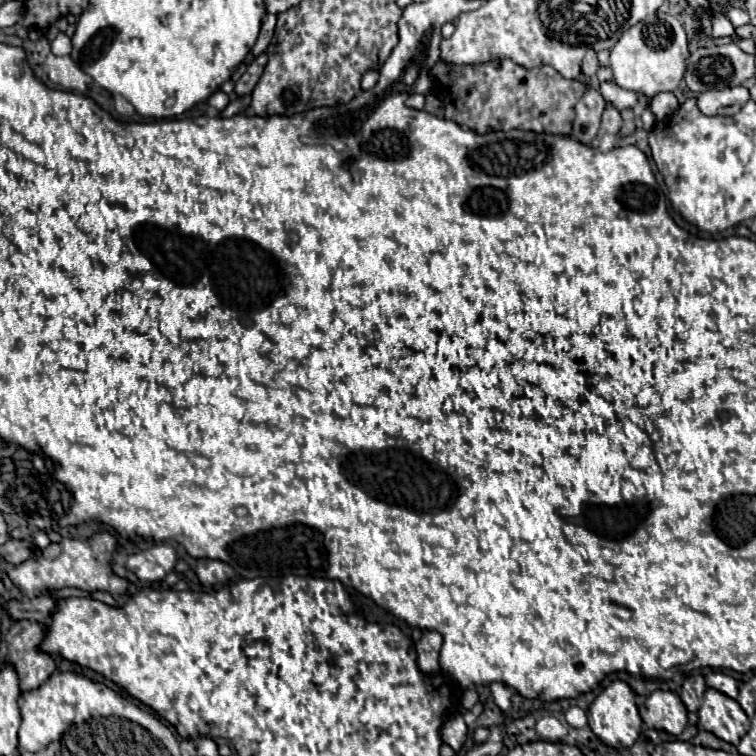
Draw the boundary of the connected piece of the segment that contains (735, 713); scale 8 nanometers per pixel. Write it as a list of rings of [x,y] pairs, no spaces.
[[[714,688],[706,690],[704,702],[698,710],[698,718],[704,730],[734,746],[738,746],[742,736],[750,730],[750,720],[740,704]]]

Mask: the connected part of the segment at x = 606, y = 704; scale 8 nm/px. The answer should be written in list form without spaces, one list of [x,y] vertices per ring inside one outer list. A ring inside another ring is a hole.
[[[614,680],[610,686],[606,686],[590,704],[588,708],[588,724],[592,728],[592,732],[608,746],[612,748],[620,748],[620,746],[632,746],[640,734],[642,728],[642,718],[638,714],[636,708],[635,693],[632,688],[622,682],[622,680]]]

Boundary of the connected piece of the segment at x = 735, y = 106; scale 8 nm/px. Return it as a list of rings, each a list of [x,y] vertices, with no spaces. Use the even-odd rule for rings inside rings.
[[[744,86],[710,90],[698,94],[698,108],[706,116],[732,116],[748,102],[748,90]]]

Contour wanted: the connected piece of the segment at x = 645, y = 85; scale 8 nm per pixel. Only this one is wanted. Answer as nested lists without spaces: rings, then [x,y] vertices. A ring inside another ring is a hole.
[[[658,12],[638,22],[634,28],[628,28],[620,36],[616,46],[610,50],[610,66],[614,72],[614,82],[620,88],[654,98],[660,92],[672,92],[678,88],[686,72],[688,56],[688,38],[682,24],[670,14]]]

